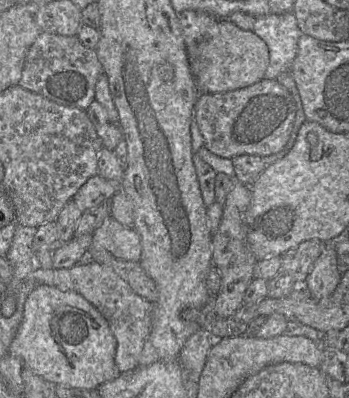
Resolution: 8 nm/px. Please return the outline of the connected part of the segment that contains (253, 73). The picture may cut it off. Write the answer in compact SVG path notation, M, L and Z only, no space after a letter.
M228 19L219 20L218 34L210 40L190 50L189 61L197 87L200 93L223 93L251 86L264 78L268 63L269 51L266 43L254 34L253 31L246 31L238 28Z

